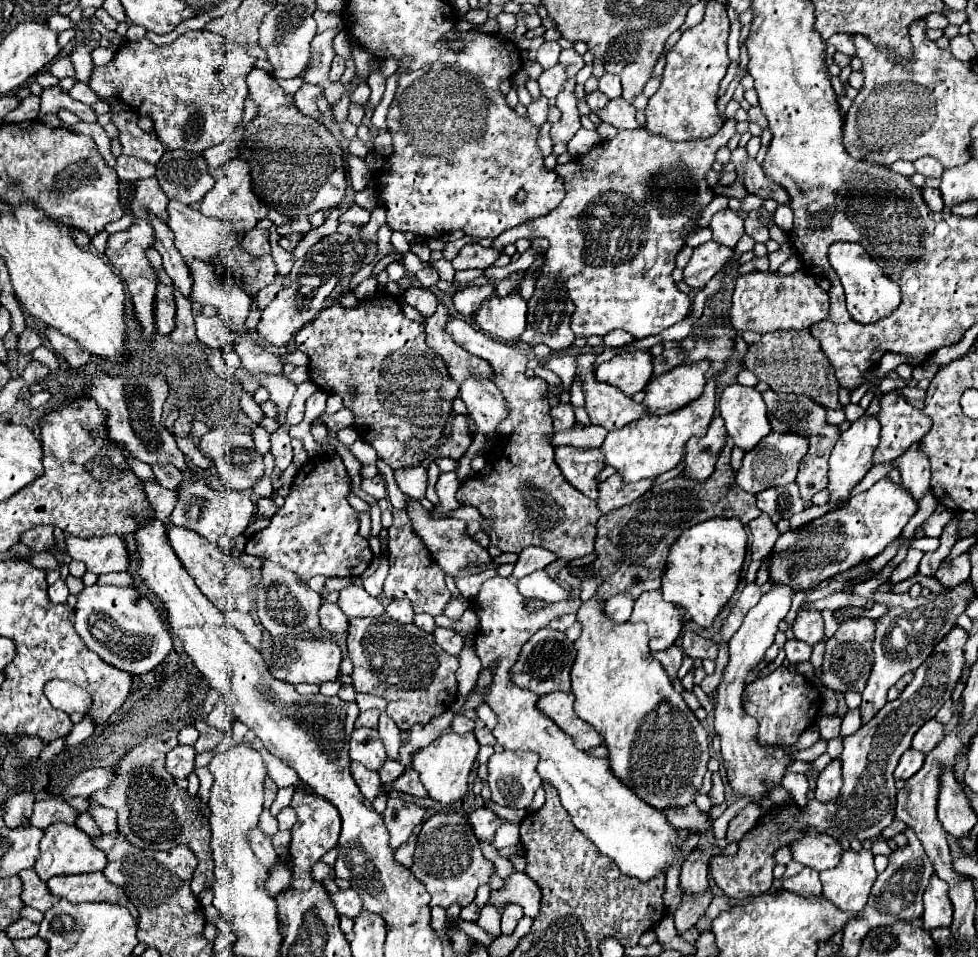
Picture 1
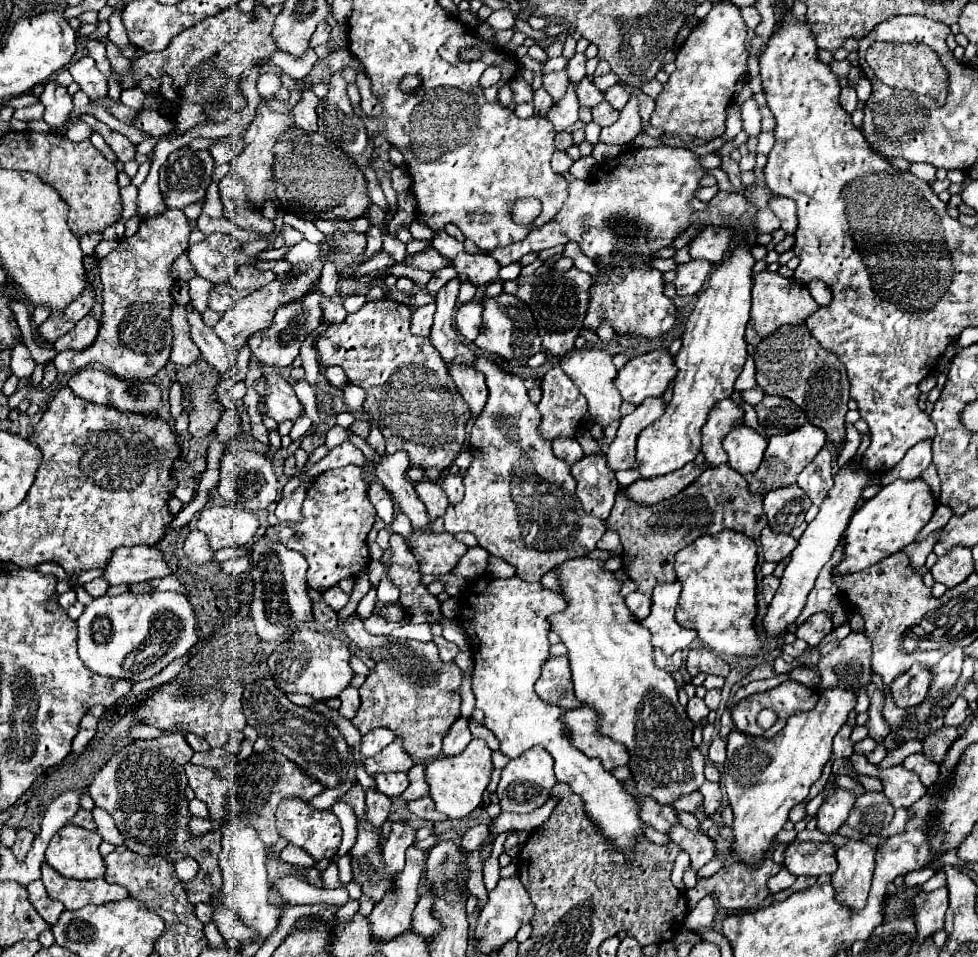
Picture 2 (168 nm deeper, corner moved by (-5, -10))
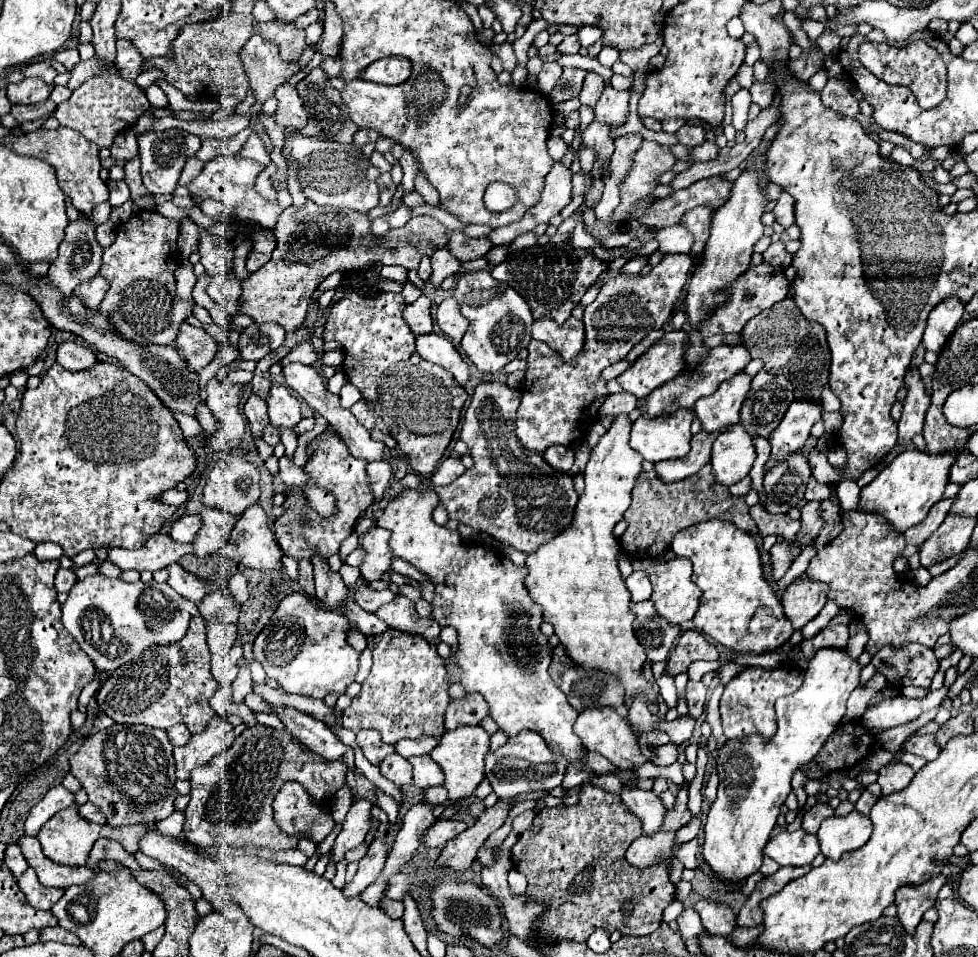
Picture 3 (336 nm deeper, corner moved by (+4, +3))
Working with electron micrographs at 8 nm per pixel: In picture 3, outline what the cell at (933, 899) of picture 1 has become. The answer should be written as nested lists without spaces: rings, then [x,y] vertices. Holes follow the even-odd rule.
[[[938,874],[920,886],[902,886],[896,892],[894,904],[898,908],[898,920],[908,930],[908,934],[914,934],[916,926],[922,922],[924,912],[934,906],[936,896],[946,882],[948,878]]]

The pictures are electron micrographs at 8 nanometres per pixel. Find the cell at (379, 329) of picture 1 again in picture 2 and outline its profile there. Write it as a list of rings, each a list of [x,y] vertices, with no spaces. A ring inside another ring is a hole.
[[[393,299],[369,301],[359,311],[349,313],[343,323],[331,323],[327,329],[323,329],[317,335],[315,349],[319,351],[321,365],[343,367],[349,383],[359,385],[367,393],[363,408],[373,419],[379,419],[379,429],[385,437],[387,453],[405,449],[409,453],[411,465],[421,467],[429,481],[437,481],[451,465],[451,461],[459,455],[465,441],[465,425],[471,413],[467,403],[463,403],[459,389],[451,381],[447,365],[443,363],[439,351],[427,337],[419,339],[411,335],[409,317],[411,311],[403,303],[397,303]]]

